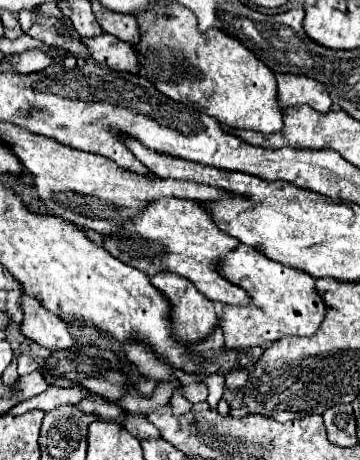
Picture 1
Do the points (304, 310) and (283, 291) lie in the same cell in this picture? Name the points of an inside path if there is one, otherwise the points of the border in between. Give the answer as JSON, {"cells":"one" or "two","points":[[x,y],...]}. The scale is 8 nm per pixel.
{"cells":"one","points":[[292,299]]}

